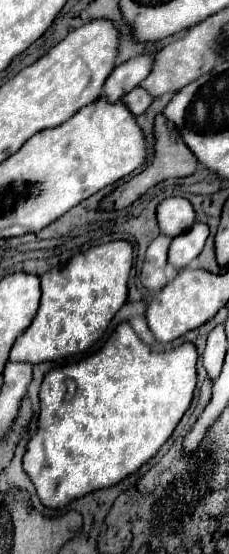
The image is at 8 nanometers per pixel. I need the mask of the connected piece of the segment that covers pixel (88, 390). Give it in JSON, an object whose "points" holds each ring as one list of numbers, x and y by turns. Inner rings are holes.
{"points":[[121,322,99,352,79,362,53,368,41,384,37,432,29,440,23,456,23,468,35,484,41,504,45,508,63,508,85,494,119,484,149,462,169,440,193,400,197,384,195,364,197,350,191,342,169,352,153,352,137,338,127,322]]}

